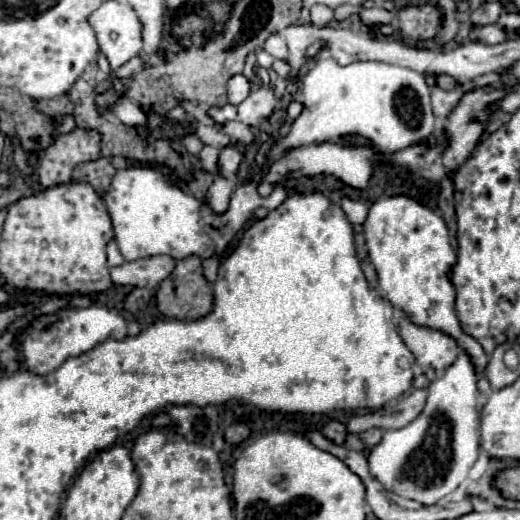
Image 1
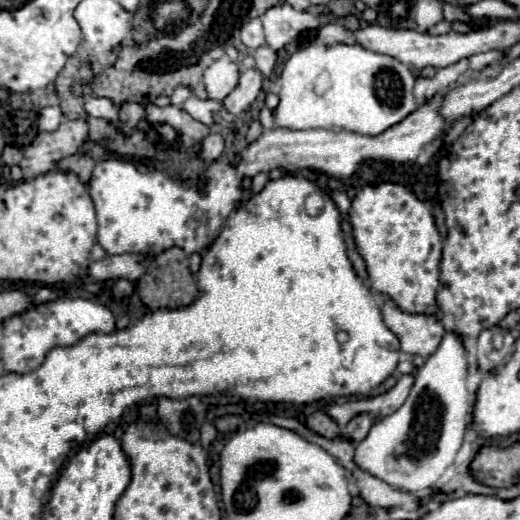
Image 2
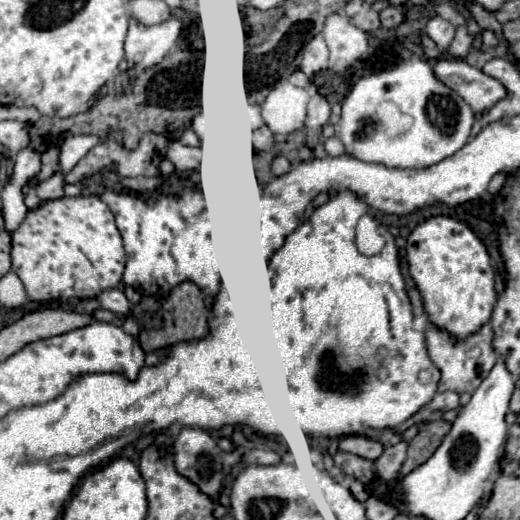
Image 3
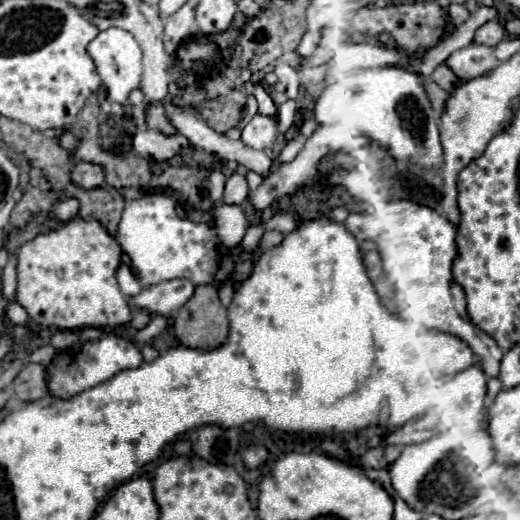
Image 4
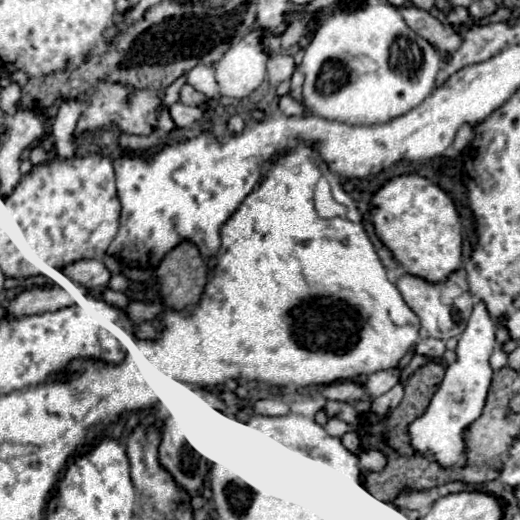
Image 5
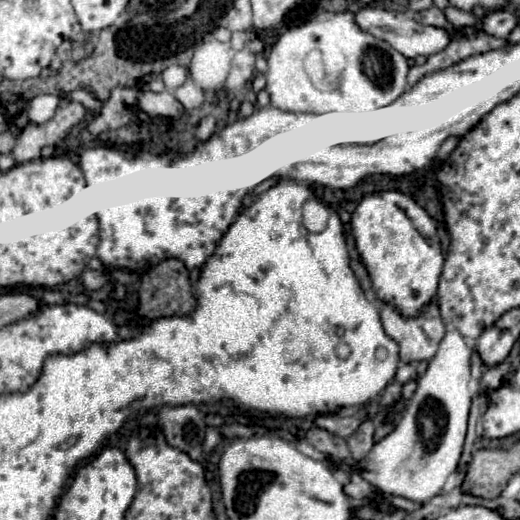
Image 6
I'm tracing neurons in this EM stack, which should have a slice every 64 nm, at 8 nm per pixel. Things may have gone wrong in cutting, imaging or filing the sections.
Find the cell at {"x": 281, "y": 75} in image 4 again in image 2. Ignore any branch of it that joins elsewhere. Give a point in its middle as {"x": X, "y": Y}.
{"x": 253, "y": 35}

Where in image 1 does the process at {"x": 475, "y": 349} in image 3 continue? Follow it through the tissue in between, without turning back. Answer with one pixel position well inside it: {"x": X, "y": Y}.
{"x": 433, "y": 350}

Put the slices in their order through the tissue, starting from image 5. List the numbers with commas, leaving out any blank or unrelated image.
5, 3, 6, 2, 1, 4

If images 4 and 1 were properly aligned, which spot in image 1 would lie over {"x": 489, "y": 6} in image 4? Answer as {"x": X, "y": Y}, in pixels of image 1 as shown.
{"x": 492, "y": 9}

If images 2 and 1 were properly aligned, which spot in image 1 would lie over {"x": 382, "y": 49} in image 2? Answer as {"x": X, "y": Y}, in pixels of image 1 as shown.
{"x": 401, "y": 60}

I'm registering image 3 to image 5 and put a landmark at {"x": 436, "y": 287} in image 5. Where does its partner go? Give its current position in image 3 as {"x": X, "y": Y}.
{"x": 463, "y": 334}

